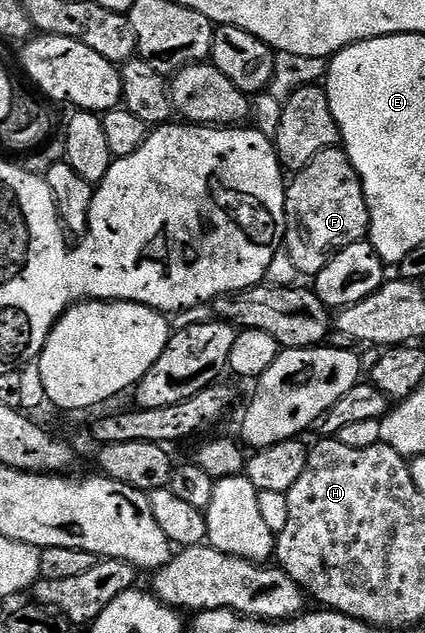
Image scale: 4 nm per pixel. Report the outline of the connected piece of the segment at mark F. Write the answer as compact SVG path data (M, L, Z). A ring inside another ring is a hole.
M341 146L316 153L309 165L289 180L284 250L292 259L299 276L318 275L332 256L348 245L363 242L369 229L370 214L362 182Z

